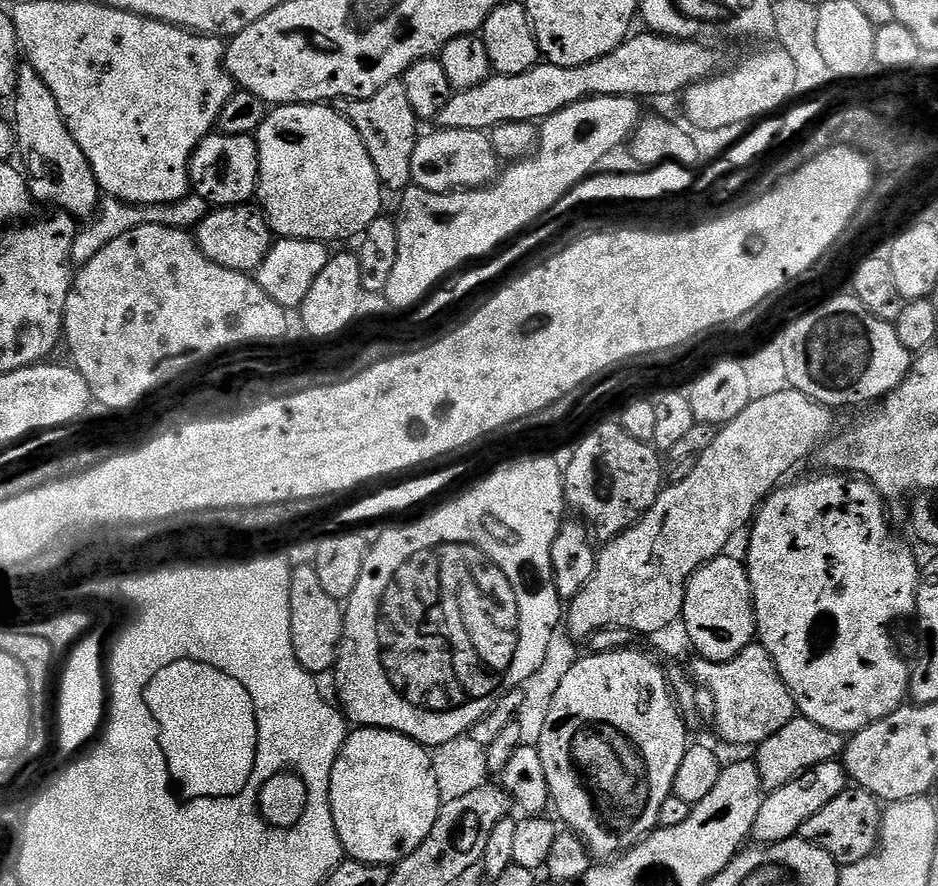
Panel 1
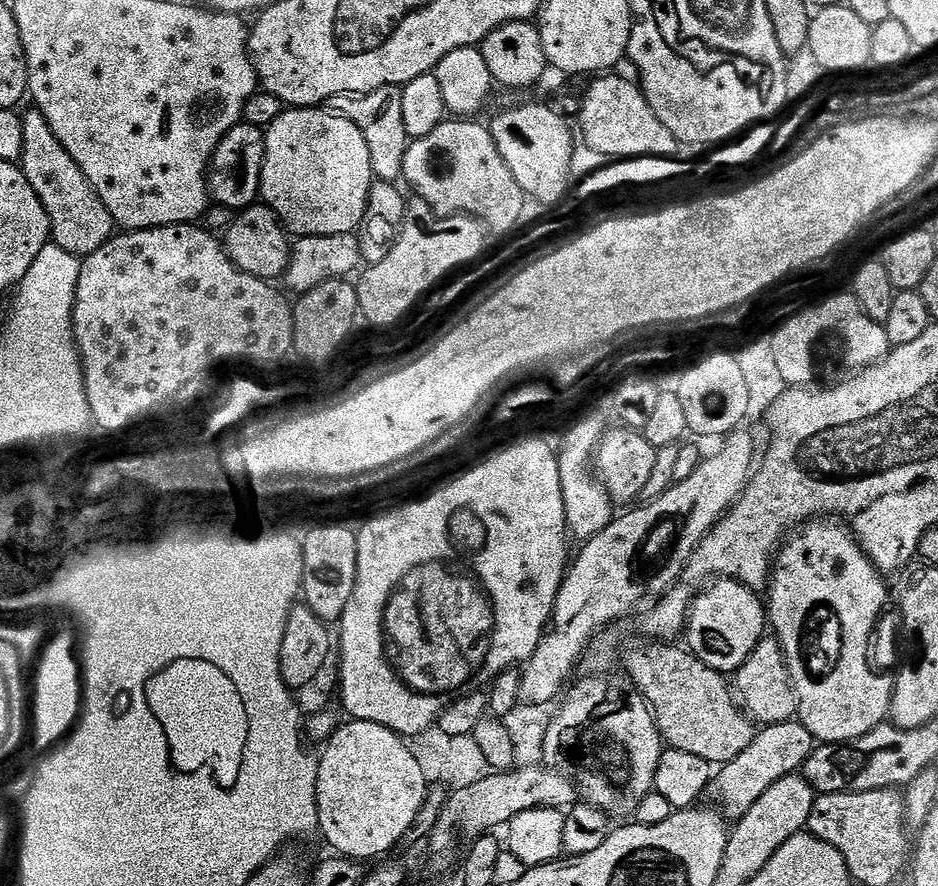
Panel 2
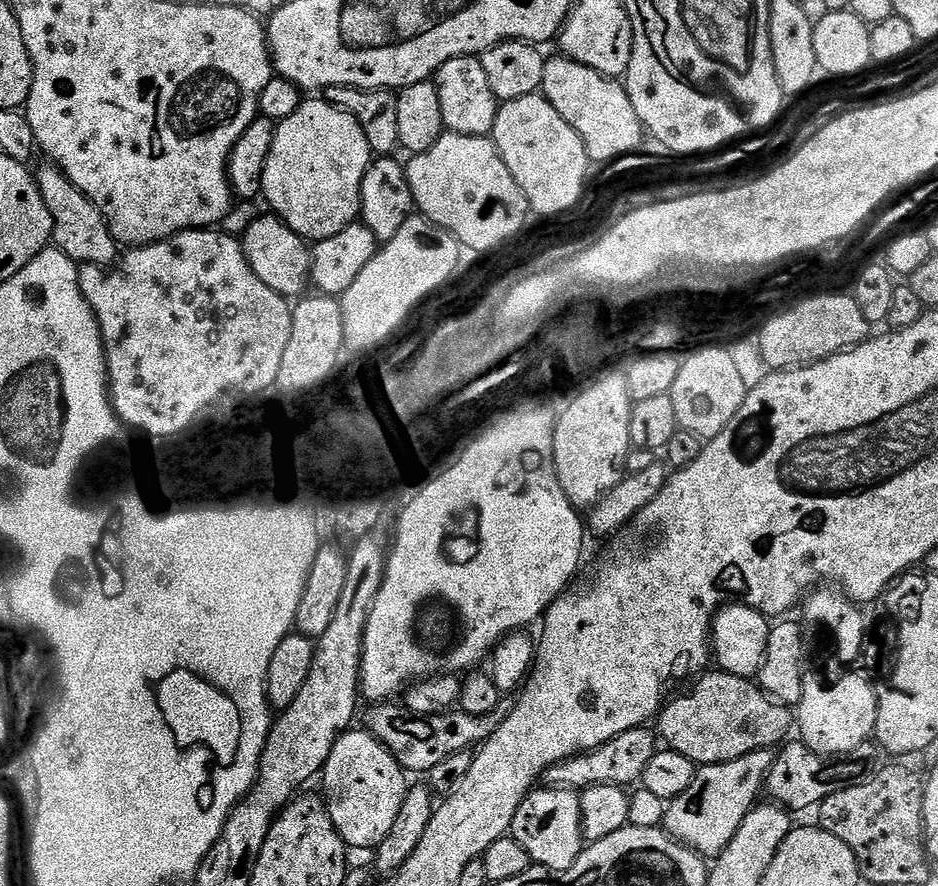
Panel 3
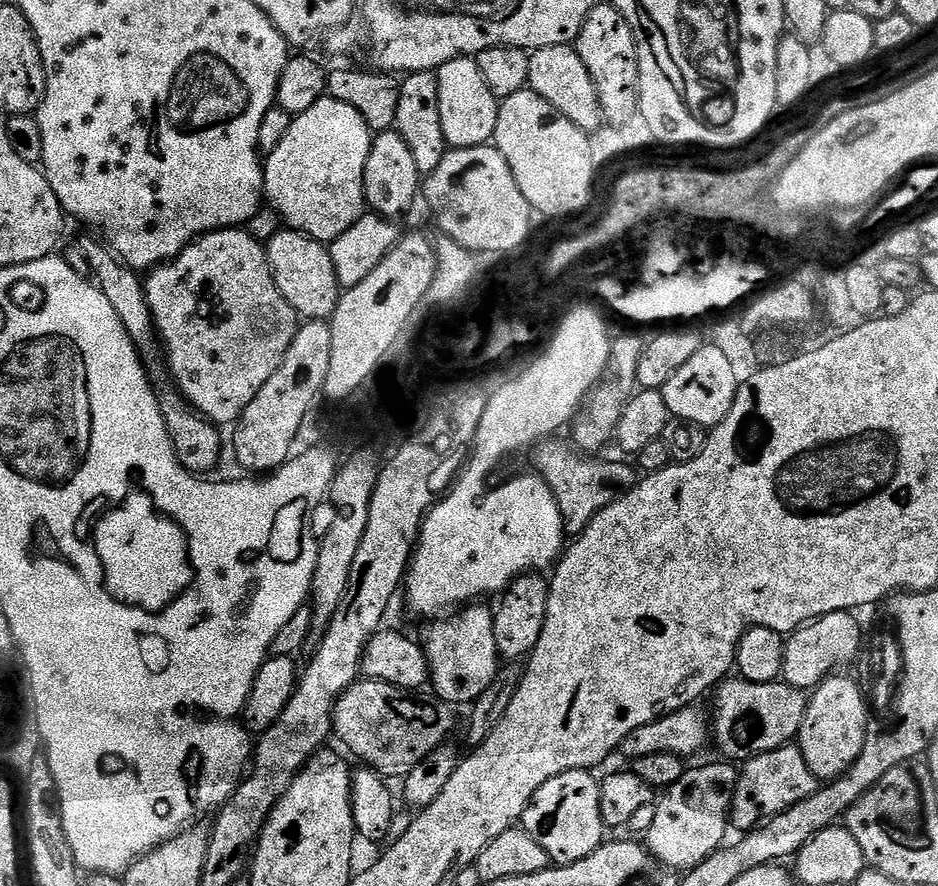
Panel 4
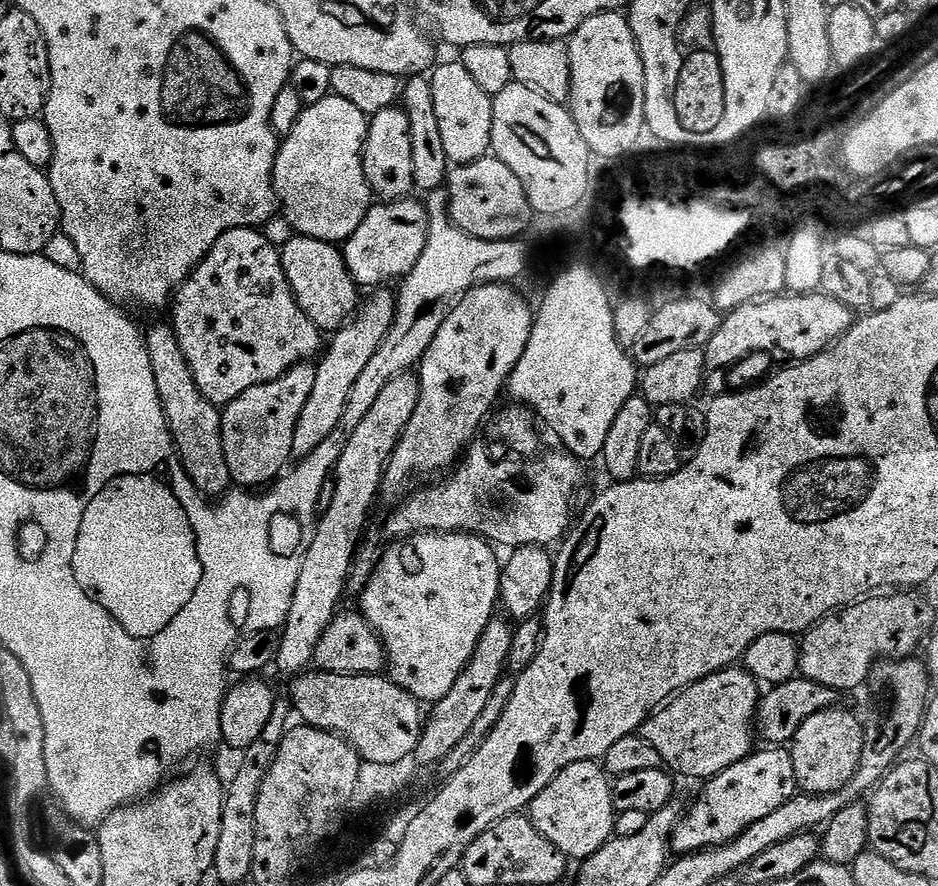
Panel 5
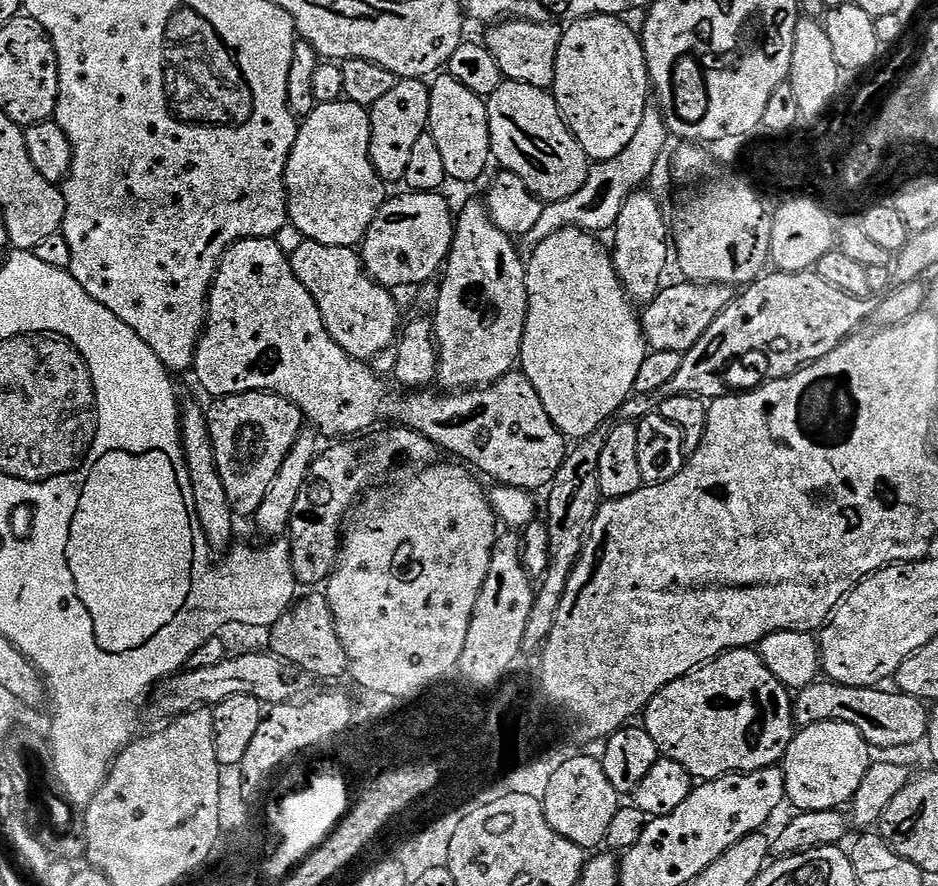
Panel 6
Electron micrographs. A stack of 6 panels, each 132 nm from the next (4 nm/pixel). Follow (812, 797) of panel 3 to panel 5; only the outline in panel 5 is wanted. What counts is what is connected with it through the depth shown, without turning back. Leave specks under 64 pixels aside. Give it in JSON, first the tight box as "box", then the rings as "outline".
{"box":[671,746,798,854],"outline":[[[764,746],[764,749],[754,750],[742,762],[734,762],[722,774],[713,776],[711,780],[703,785],[700,797],[692,804],[692,809],[685,811],[676,823],[676,828],[672,832],[671,851],[676,854],[687,854],[689,852],[701,852],[704,848],[717,848],[723,844],[728,844],[738,834],[742,834],[754,822],[761,818],[766,818],[769,814],[774,814],[778,806],[782,806],[791,796],[797,795],[798,789],[794,778],[794,762],[791,751],[784,746]]]}

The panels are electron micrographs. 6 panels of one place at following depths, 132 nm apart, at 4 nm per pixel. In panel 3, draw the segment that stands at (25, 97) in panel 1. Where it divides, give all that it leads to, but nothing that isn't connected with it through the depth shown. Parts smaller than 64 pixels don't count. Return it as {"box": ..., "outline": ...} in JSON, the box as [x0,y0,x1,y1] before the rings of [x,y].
{"box":[35,162,118,266],"outline":[[[44,162],[40,172],[35,173],[36,185],[40,188],[42,202],[46,202],[46,210],[52,215],[52,244],[76,261],[77,265],[98,264],[112,266],[118,260],[118,245],[110,234],[104,215],[94,206],[61,168],[51,162]]]}

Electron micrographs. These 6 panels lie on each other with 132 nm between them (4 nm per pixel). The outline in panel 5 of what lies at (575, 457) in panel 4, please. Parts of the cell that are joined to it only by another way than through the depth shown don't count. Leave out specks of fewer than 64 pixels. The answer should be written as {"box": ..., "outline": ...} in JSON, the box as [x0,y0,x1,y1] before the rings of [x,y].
{"box":[388,442,584,550],"outline":[[[476,442],[460,457],[454,468],[455,472],[456,476],[434,485],[433,488],[424,488],[420,493],[417,491],[401,503],[405,504],[388,520],[389,526],[392,527],[393,541],[418,536],[421,532],[470,532],[483,536],[501,549],[504,547],[504,550],[511,550],[531,544],[556,546],[567,537],[564,535],[570,532],[568,522],[572,518],[572,495],[584,476],[579,462],[570,453],[548,452],[544,460],[516,464],[512,468],[512,480],[508,480],[507,474],[488,457],[487,450],[480,442]]]}

